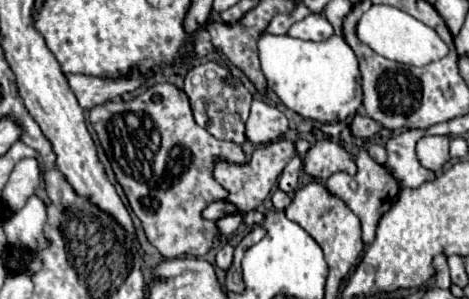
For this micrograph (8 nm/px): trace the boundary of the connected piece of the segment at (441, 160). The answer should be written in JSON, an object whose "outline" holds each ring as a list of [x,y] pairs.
{"outline":[[[427,136],[416,145],[419,162],[429,170],[437,172],[449,162],[449,138],[447,136]]]}

